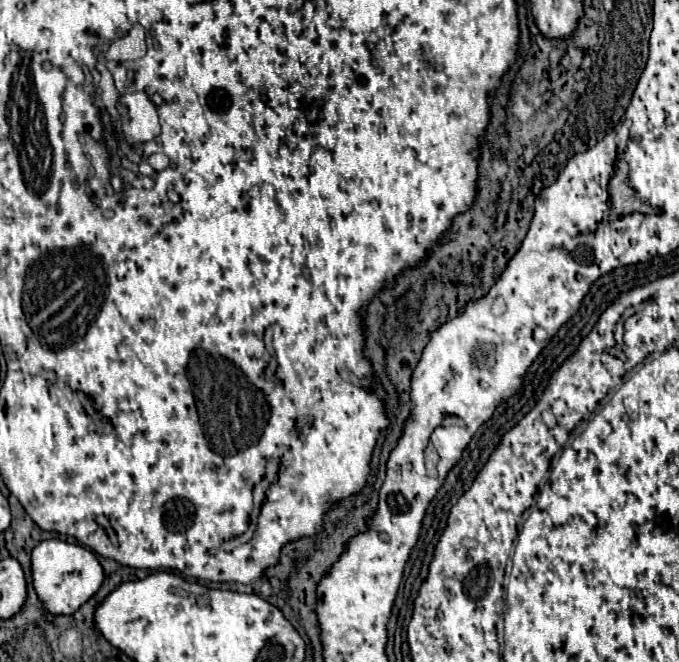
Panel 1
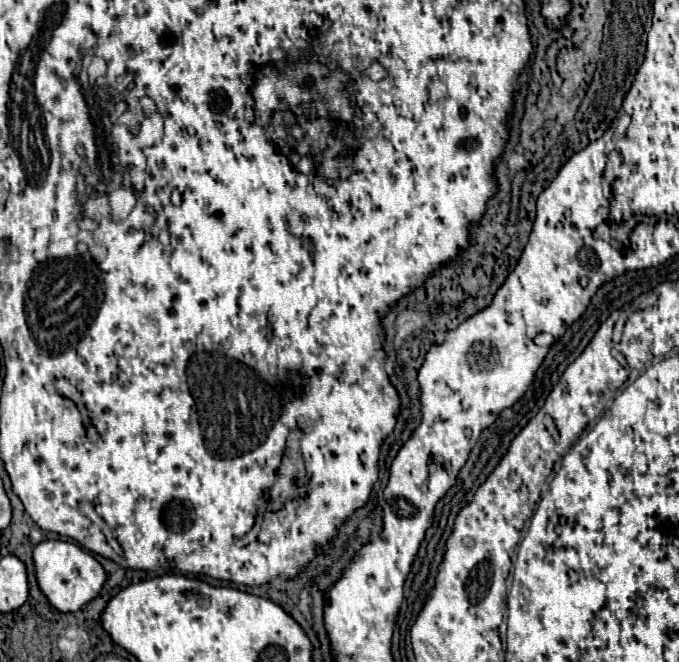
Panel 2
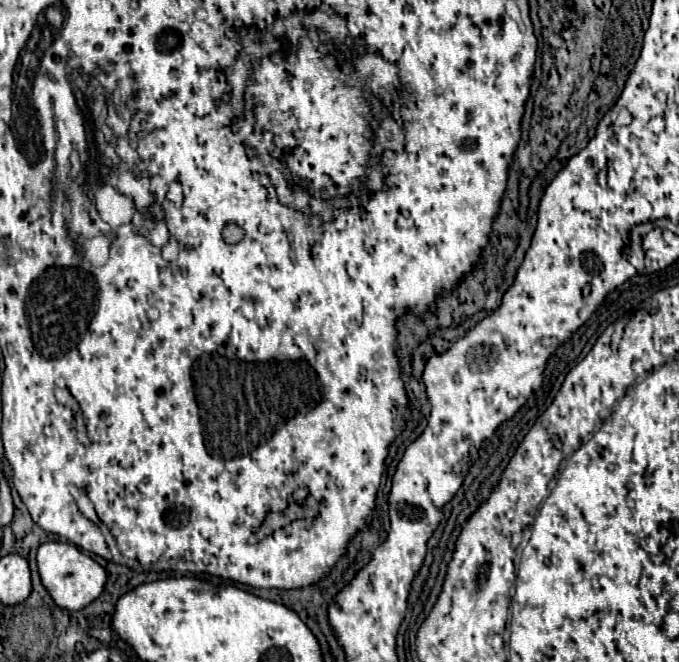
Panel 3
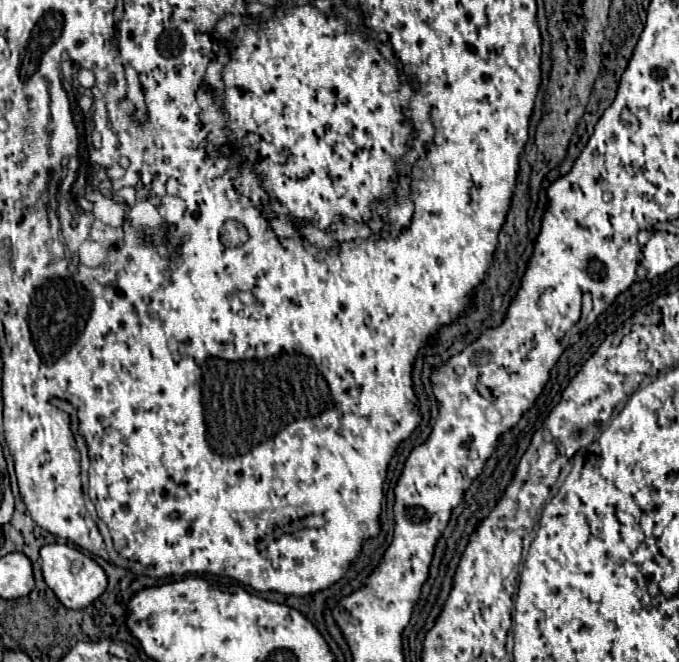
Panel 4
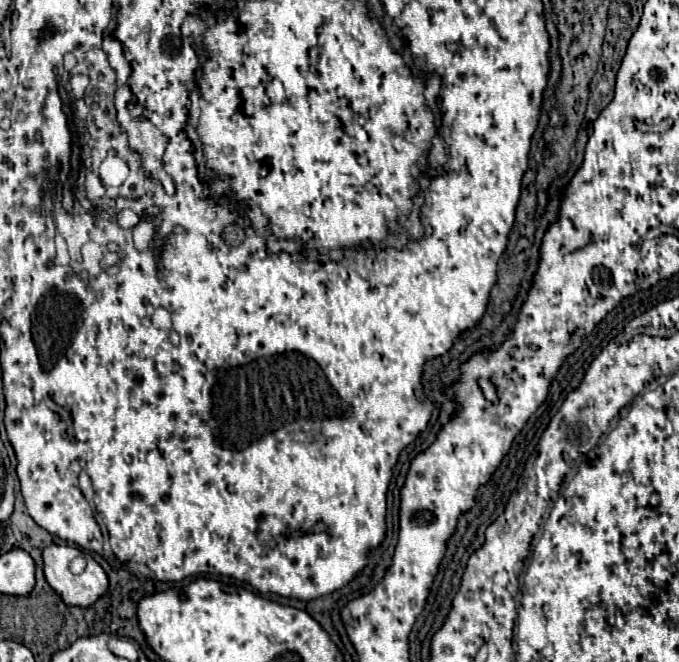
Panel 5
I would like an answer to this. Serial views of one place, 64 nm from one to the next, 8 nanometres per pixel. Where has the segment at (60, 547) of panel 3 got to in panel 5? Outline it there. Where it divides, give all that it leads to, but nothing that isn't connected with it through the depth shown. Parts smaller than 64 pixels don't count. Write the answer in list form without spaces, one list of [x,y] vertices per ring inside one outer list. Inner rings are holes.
[[[52,544],[48,548],[44,548],[42,552],[42,558],[44,558],[44,576],[48,580],[48,584],[56,590],[56,594],[60,594],[60,598],[68,604],[68,606],[90,606],[94,604],[108,588],[108,576],[106,572],[102,570],[102,566],[92,558],[92,556],[86,556],[82,554],[82,550],[78,548],[72,548],[72,546],[58,546],[58,544]],[[76,556],[84,556],[86,558],[86,568],[82,574],[74,576],[70,570],[68,570],[68,564],[70,560],[74,560]]]

